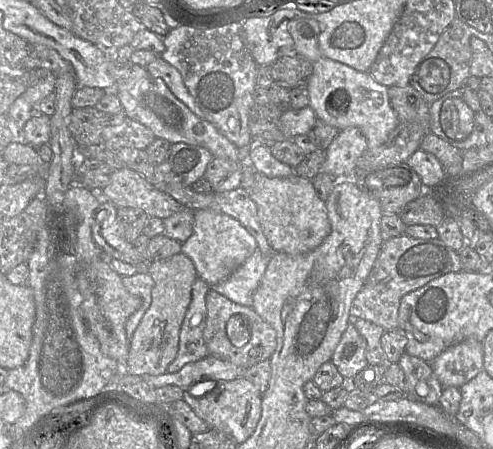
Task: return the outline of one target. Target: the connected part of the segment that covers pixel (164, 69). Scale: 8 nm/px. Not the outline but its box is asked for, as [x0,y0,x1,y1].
[146,56,204,119]

